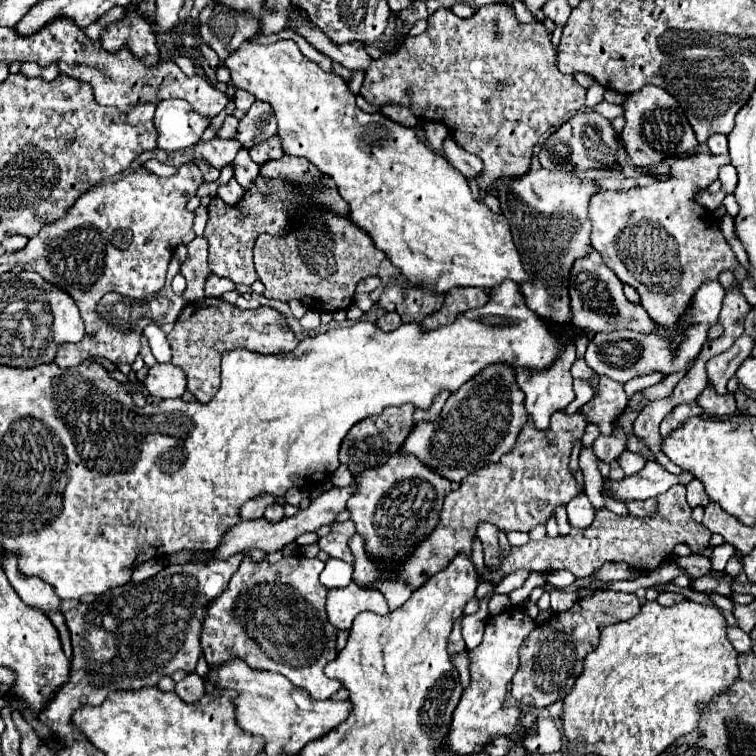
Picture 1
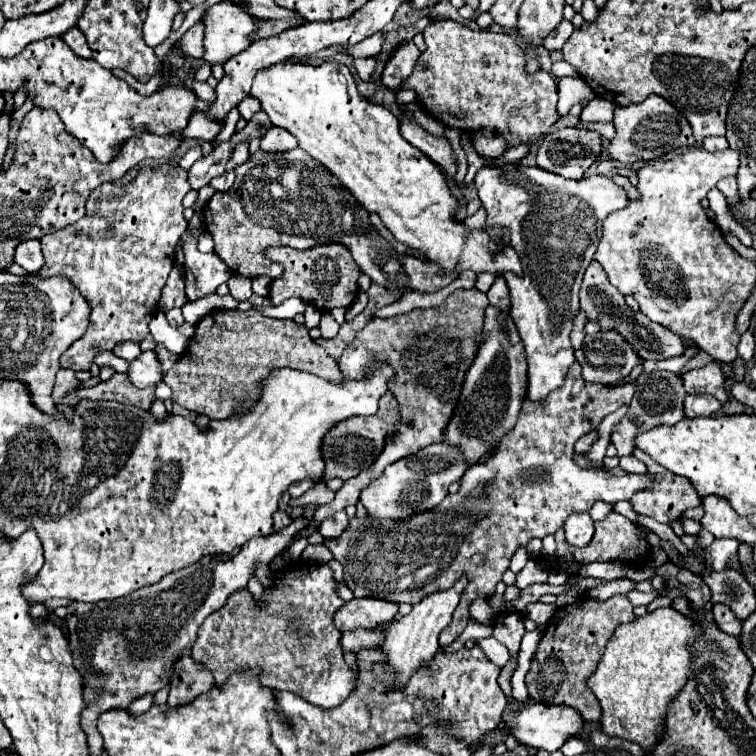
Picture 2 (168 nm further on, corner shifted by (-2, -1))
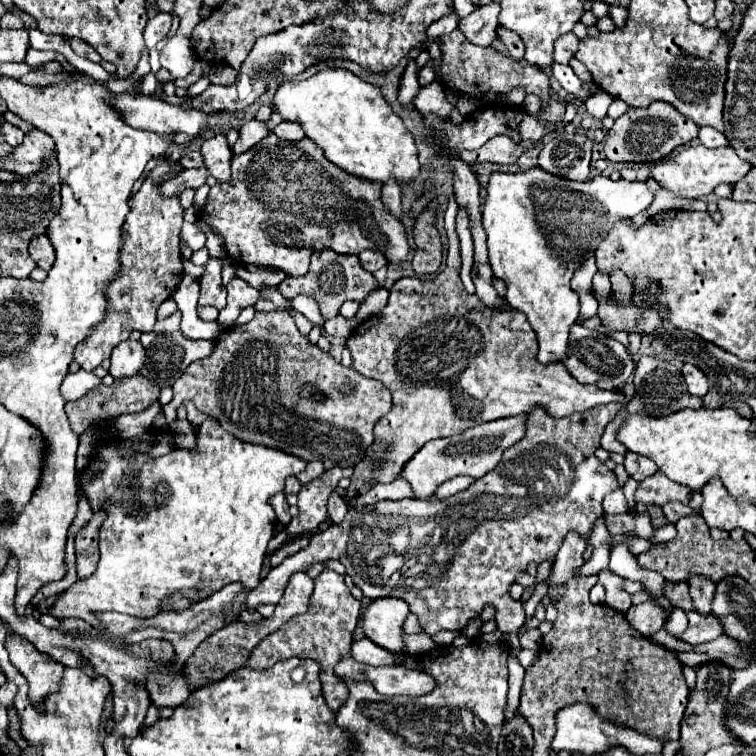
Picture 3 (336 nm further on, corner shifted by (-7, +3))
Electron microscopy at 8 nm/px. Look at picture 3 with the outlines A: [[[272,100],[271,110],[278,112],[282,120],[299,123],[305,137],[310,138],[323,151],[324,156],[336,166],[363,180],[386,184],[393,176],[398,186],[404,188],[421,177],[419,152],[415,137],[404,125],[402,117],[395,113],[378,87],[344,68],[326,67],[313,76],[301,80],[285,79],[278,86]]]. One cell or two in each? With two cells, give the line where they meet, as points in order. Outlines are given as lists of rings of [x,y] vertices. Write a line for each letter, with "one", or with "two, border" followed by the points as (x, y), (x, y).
A: one

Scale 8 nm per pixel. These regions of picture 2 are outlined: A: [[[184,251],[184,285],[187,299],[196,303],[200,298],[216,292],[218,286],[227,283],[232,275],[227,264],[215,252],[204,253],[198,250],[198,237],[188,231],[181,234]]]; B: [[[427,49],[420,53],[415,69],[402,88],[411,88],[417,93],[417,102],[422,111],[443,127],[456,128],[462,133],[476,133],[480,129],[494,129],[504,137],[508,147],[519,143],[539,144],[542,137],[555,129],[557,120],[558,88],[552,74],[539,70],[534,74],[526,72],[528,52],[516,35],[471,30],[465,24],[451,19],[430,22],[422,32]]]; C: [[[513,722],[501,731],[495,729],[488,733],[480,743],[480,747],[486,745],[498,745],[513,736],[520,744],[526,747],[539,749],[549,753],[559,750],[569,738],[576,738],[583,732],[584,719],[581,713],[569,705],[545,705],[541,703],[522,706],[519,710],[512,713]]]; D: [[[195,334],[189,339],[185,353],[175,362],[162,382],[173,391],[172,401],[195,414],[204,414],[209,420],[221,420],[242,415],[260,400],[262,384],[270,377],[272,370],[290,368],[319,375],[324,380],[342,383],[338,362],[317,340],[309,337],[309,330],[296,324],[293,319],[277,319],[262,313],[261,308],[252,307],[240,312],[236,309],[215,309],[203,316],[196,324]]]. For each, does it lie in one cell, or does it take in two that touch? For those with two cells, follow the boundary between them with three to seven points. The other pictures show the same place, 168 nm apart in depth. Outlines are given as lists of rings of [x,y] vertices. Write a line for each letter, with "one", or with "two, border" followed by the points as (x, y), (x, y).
A: one
B: one
C: one
D: one

